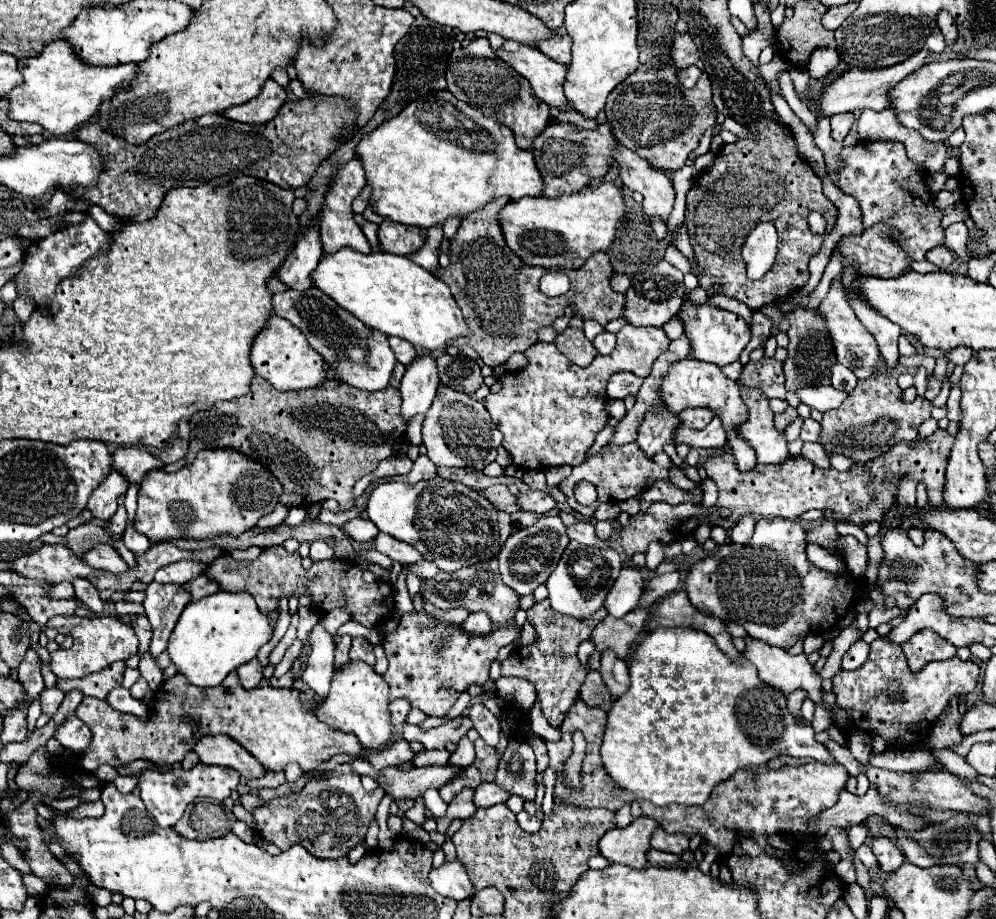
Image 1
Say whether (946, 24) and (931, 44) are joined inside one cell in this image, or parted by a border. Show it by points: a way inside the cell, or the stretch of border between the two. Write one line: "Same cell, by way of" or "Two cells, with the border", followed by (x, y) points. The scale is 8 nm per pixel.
Two cells, with the border (937, 26), (939, 27), (939, 30), (941, 31), (943, 38), (945, 39), (946, 48)

